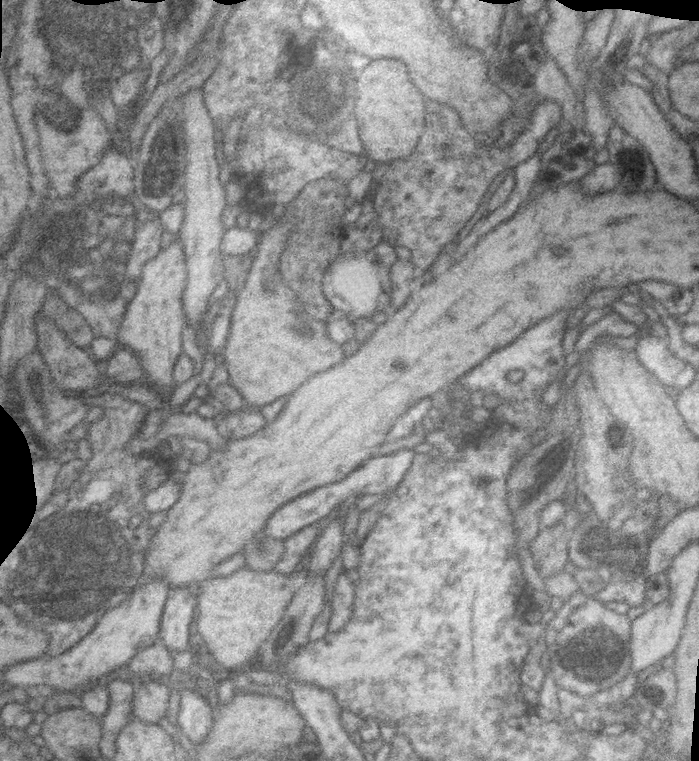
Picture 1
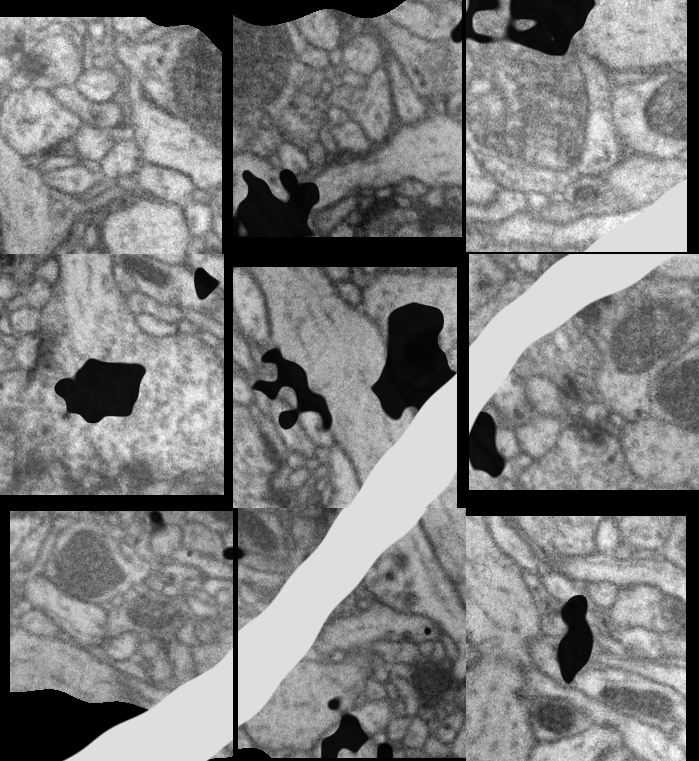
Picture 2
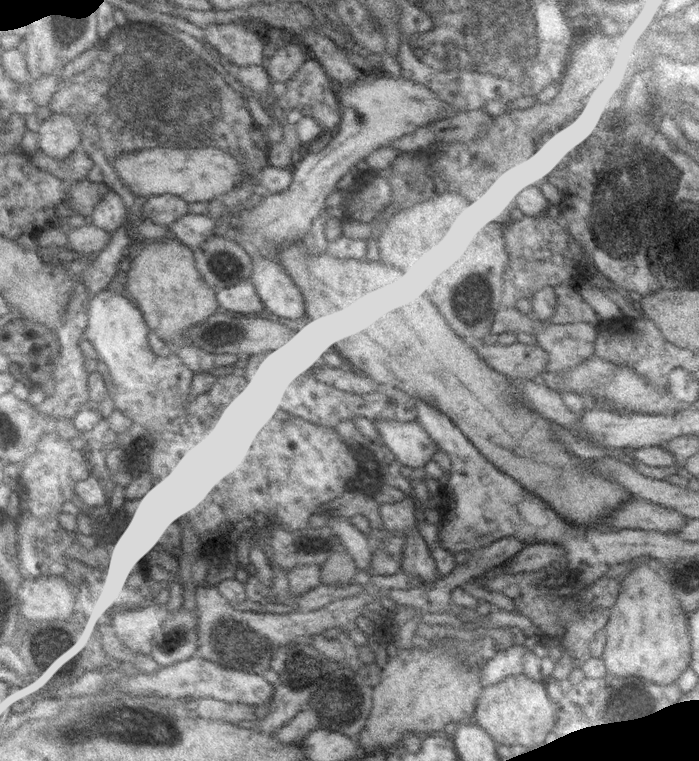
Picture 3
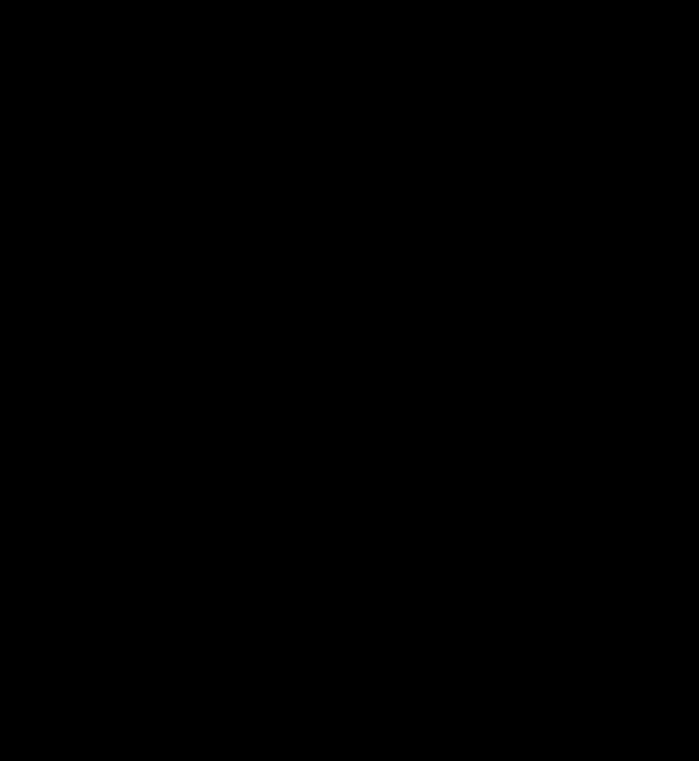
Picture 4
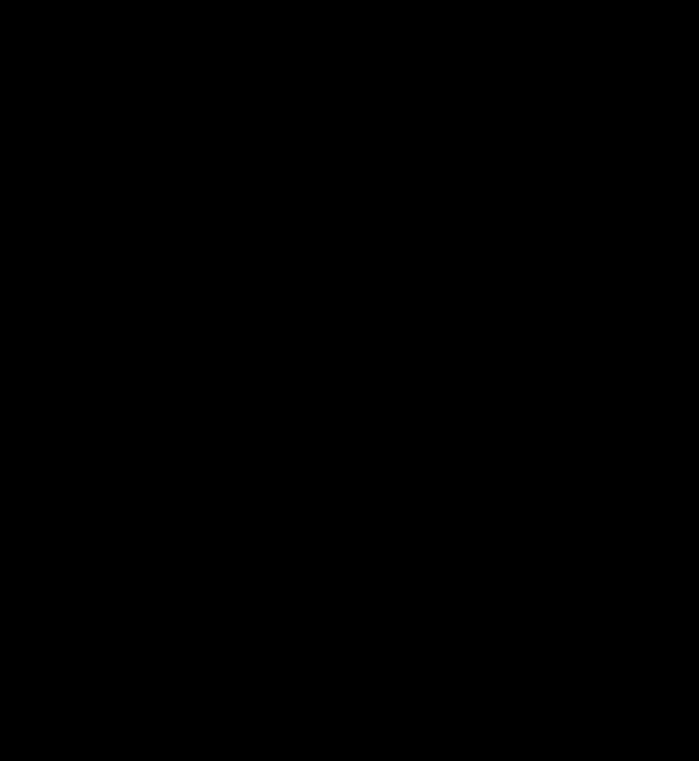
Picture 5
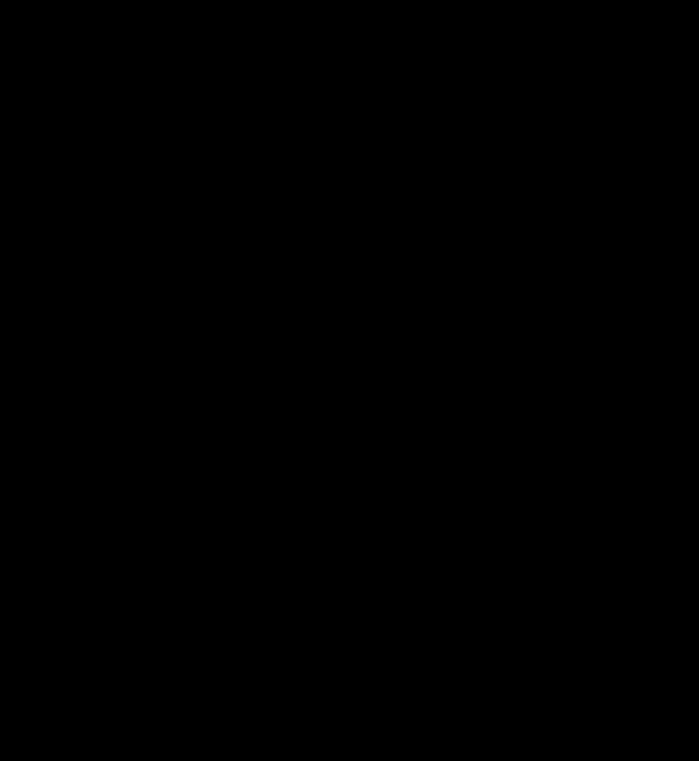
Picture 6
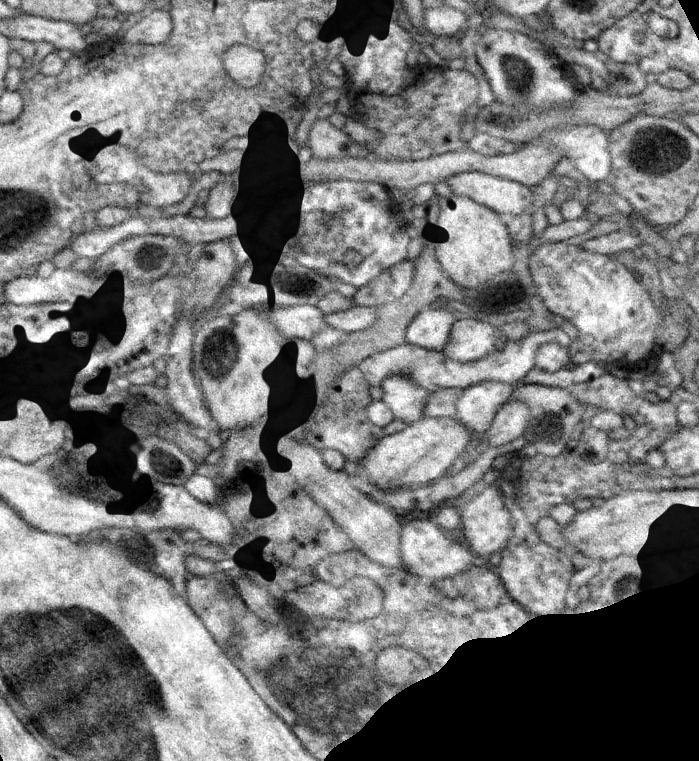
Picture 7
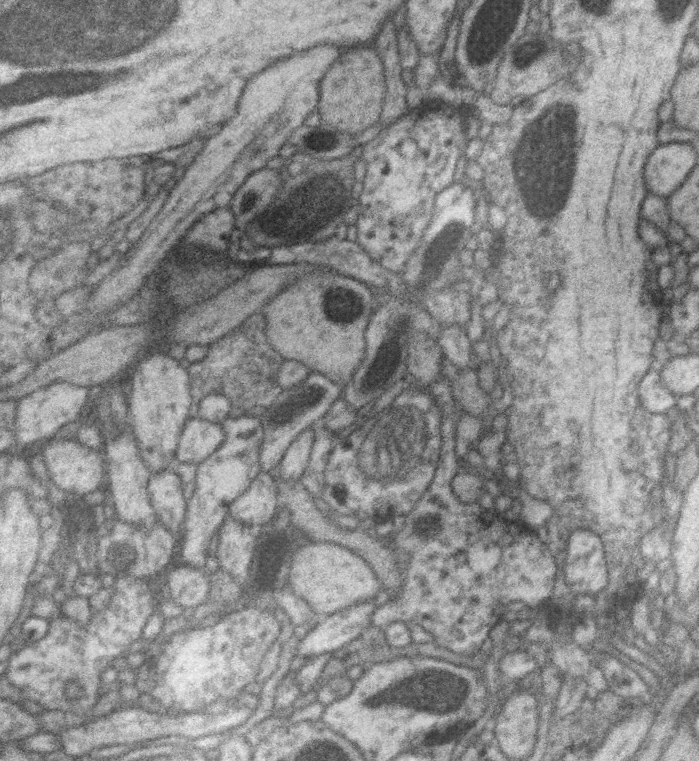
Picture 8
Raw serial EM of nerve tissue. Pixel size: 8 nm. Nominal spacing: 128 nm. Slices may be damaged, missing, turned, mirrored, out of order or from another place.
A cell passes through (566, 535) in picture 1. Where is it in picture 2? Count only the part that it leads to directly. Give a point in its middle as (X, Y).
(196, 536)

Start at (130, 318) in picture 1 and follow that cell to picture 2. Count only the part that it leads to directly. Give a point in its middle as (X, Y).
(441, 152)

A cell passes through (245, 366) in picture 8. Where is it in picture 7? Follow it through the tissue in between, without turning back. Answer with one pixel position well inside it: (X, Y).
(341, 420)

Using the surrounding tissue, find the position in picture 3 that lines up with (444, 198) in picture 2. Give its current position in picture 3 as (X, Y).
(421, 155)

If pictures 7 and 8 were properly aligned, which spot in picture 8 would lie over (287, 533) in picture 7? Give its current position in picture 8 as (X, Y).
(143, 278)

